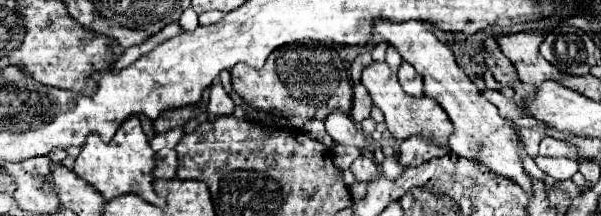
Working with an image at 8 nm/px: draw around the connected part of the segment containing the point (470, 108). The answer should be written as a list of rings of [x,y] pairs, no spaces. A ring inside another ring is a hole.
[[[374,19],[374,31],[380,33],[386,43],[394,45],[404,61],[416,67],[416,71],[424,79],[424,95],[436,99],[438,105],[450,117],[454,125],[454,133],[450,135],[448,147],[458,157],[474,159],[486,165],[494,175],[502,175],[518,183],[526,191],[526,195],[532,195],[532,177],[526,173],[522,165],[520,149],[524,149],[524,143],[520,141],[516,123],[500,117],[498,109],[478,93],[476,85],[456,65],[452,49],[434,35],[432,25],[426,21],[390,23],[388,19]]]

